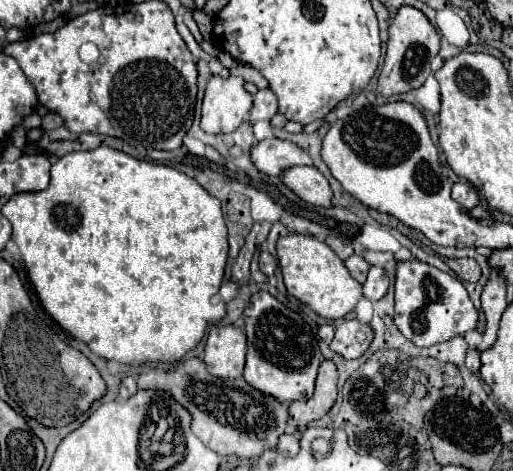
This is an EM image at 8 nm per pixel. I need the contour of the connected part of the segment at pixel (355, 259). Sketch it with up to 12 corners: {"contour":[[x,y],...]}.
{"contour":[[352,255],[344,261],[350,275],[358,281],[366,281],[370,265]]}

